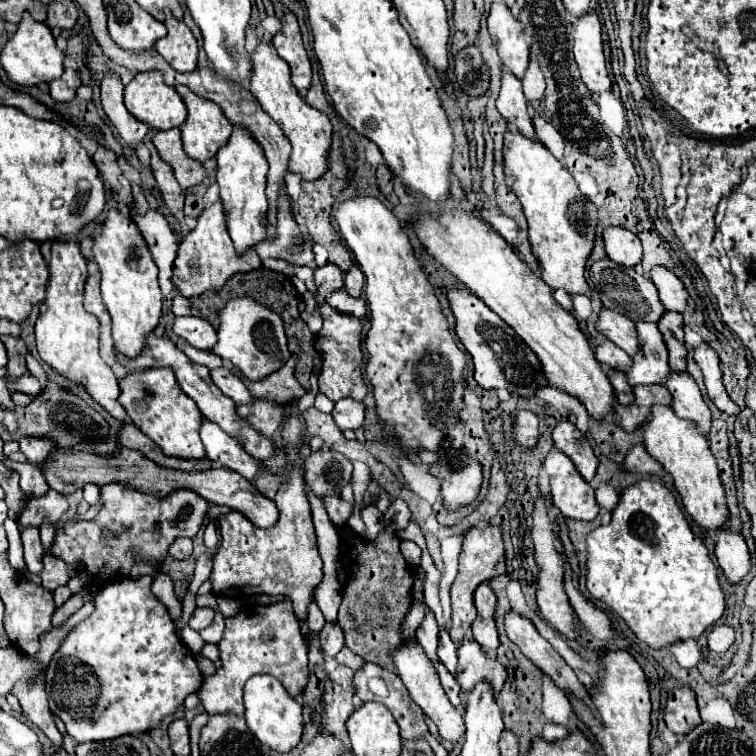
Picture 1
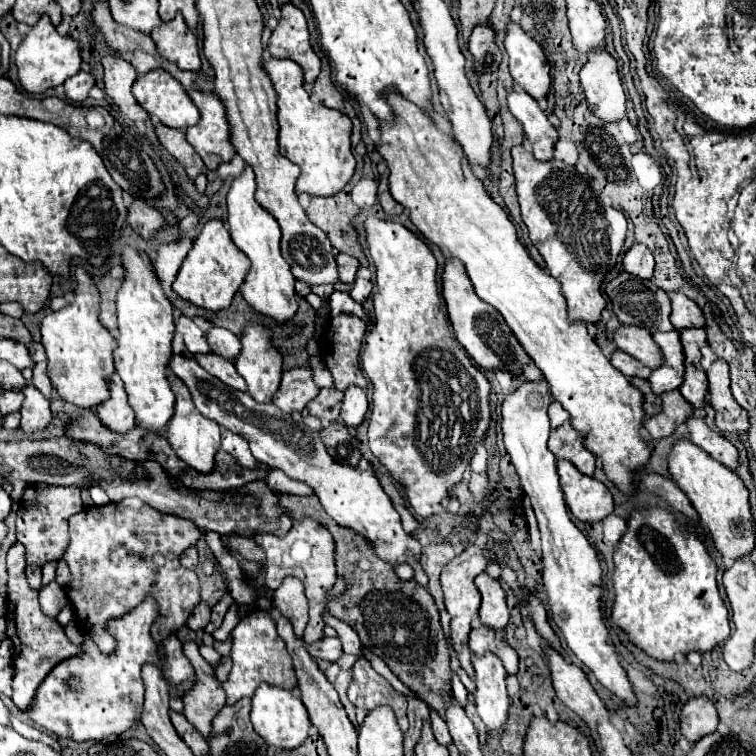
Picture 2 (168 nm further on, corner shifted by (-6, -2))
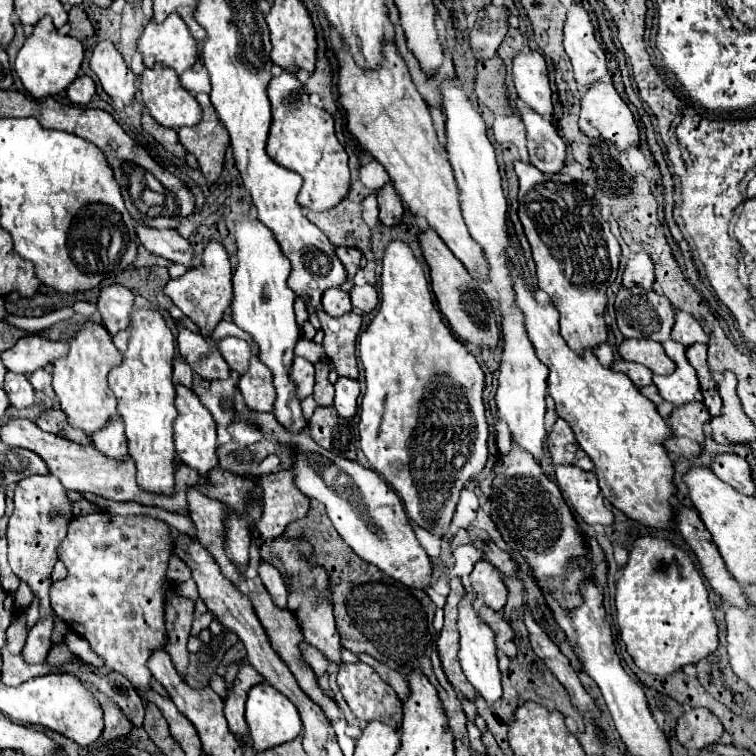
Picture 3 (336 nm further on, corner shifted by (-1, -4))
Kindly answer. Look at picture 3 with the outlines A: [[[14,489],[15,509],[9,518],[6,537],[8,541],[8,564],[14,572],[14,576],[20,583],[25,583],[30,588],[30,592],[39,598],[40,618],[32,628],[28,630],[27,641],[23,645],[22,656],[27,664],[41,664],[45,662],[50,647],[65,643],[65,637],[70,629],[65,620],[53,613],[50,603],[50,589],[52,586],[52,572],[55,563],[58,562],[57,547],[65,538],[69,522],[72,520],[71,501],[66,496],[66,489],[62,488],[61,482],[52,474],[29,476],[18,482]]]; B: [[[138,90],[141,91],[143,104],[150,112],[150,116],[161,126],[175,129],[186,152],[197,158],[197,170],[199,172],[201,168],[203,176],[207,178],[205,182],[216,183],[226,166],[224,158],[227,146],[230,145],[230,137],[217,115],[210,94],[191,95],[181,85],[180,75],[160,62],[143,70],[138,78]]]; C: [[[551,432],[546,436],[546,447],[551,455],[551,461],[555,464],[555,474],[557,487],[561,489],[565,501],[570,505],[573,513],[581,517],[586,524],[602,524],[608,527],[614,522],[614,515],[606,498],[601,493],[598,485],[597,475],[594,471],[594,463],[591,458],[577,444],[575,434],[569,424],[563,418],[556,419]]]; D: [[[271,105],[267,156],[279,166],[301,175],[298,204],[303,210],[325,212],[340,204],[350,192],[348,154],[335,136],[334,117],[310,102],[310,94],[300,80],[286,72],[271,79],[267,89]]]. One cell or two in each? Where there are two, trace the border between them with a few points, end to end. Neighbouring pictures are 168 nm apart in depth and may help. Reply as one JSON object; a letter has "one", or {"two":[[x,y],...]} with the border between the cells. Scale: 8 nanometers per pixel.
{"A":{"two":[[41,619],[49,616],[53,623],[49,636],[50,646]]},"B":{"two":[[194,95],[201,108],[200,120],[194,125],[181,126],[176,131]]},"C":{"two":[[555,467],[559,464],[570,464],[593,471]]},"D":"one"}

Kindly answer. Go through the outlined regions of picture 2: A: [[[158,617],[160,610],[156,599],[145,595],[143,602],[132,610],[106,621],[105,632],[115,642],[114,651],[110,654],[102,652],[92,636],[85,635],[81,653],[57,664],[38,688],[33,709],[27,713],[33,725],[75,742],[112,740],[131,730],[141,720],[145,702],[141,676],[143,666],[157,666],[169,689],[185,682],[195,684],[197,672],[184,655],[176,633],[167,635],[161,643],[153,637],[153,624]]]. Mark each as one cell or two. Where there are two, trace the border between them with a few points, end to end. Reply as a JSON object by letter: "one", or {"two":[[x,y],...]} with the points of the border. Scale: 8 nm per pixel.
{"A":"one"}

